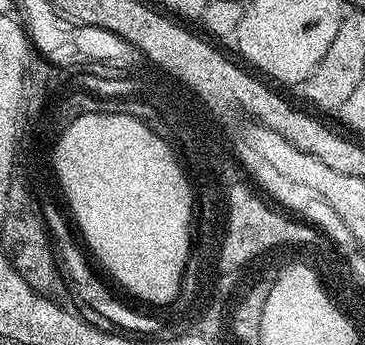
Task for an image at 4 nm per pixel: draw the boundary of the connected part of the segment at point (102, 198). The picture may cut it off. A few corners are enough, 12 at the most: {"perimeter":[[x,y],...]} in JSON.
{"perimeter":[[141,124],[58,135],[67,202],[102,273],[176,305],[191,199]]}

